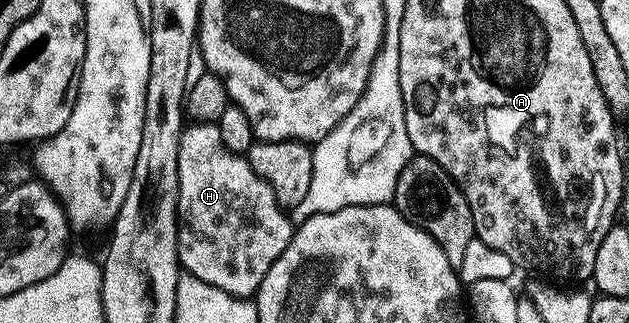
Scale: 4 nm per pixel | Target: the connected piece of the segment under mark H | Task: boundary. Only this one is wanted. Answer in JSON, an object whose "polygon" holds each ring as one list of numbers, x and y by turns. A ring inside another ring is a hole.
{"polygon":[[191,122,184,125,181,144,179,145,179,264,186,273,197,276,197,280,205,280,205,284,213,284,213,288,221,288,221,292,229,292,234,298,250,299,259,293,261,280,265,280,265,272,273,268,273,260,285,252,289,240,295,235,295,226,291,215,280,206,273,188,267,181,253,170,242,153,230,151,222,142,221,132,214,122]]}

